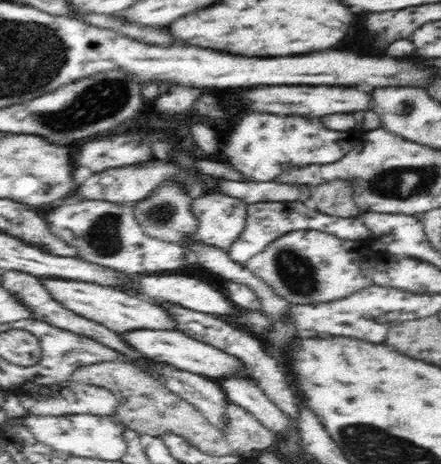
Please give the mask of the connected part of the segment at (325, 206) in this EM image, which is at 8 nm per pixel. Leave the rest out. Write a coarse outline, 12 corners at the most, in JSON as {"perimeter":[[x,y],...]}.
{"perimeter":[[331,180],[315,186],[311,200],[329,216],[355,218],[351,184]]}

